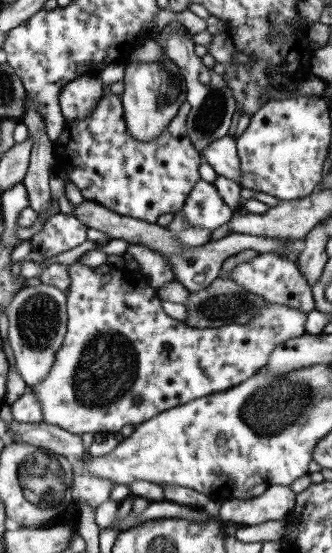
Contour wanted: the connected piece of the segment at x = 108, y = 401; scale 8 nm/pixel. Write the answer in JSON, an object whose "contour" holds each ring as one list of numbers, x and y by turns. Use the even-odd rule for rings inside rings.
{"contour":[[74,262,68,265,69,288,65,294,66,302,66,330,61,340,61,346,55,351,55,360,47,372,47,376,33,386,30,391,39,401,41,407,42,421,55,425,75,435,81,435,84,432,119,432,123,425,136,426,138,423,146,422,154,415,162,411,177,407,191,399,202,398,203,396,214,394,215,392,225,391,227,388,233,387,245,378,251,377,259,367,263,367,269,359,269,353,275,349,275,346,283,341,299,337,304,331,306,313,302,313,293,307,287,305,276,305,275,303,263,303,260,305,256,313,245,324,227,324,221,327,205,327,205,329,195,329,195,327,187,327,183,322,175,321,171,317,167,317,163,313,160,300,157,297,156,289,149,286,147,276,141,271,131,270,123,266,113,266,111,264,101,264,97,267,85,266,81,262]]}

